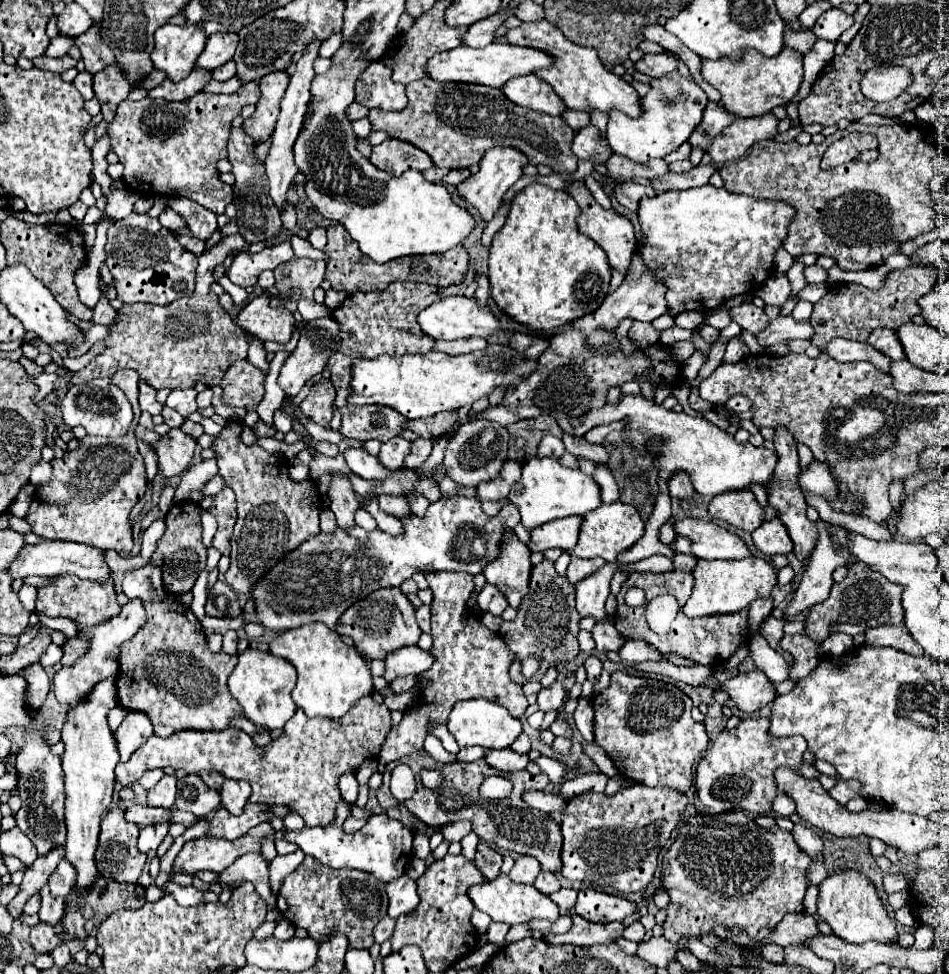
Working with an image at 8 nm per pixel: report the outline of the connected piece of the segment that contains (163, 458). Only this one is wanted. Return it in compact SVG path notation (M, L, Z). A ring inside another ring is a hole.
M170 429L158 443L152 445L152 449L158 455L158 475L170 479L174 475L182 475L182 471L190 467L196 441L180 429Z

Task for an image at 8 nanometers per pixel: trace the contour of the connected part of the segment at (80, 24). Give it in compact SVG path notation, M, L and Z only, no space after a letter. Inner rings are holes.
M74 1L68 3L58 17L60 33L70 35L70 37L82 35L92 23L94 23L92 17L88 17L88 13L84 13L84 9L80 9L80 5L76 5Z

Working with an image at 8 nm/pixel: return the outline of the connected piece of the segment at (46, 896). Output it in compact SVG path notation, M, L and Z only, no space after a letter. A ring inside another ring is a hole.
M44 885L44 889L40 889L40 897L42 897L42 907L38 911L40 921L56 925L64 915L64 899L62 897L52 897L48 885Z

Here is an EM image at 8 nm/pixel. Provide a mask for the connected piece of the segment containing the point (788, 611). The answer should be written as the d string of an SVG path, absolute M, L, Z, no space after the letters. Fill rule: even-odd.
M818 521L816 525L820 529L820 539L818 539L818 545L810 557L810 563L806 567L802 583L798 585L798 591L792 595L790 603L784 609L784 617L782 617L784 621L788 621L790 617L826 601L830 587L834 583L832 571L840 565L846 565L850 559L848 557L850 553L846 553L846 551L840 553L840 551L832 549L832 541L828 539L828 533L826 533L828 523Z

